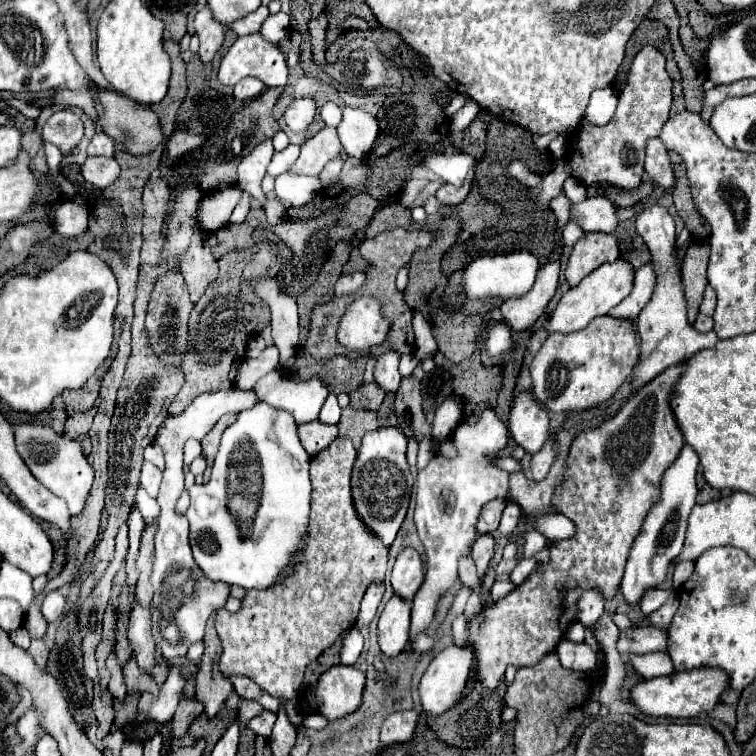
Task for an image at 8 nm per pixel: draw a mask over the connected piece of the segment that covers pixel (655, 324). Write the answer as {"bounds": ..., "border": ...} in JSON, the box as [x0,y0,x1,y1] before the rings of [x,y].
{"bounds":[631,206,717,392],"border":[[[651,206],[643,210],[637,216],[637,234],[645,240],[649,252],[651,252],[651,262],[655,266],[655,290],[647,306],[639,312],[637,316],[637,330],[639,330],[639,340],[641,340],[641,354],[639,362],[633,368],[631,376],[631,392],[641,390],[645,384],[649,384],[653,378],[657,378],[663,370],[669,366],[679,364],[683,358],[689,358],[701,348],[711,348],[717,344],[715,332],[697,332],[689,320],[687,320],[687,310],[685,310],[685,296],[683,296],[683,284],[681,284],[681,268],[679,268],[679,258],[677,258],[677,232],[675,232],[675,222],[667,208],[663,206]]]}

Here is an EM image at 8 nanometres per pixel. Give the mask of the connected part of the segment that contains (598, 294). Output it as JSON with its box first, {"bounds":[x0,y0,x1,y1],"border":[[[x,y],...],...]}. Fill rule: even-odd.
{"bounds":[547,260,635,334],"border":[[[617,260],[613,264],[603,264],[597,270],[593,270],[589,276],[585,276],[577,286],[569,288],[559,304],[555,306],[555,310],[551,312],[549,320],[547,320],[547,334],[555,334],[555,332],[575,332],[585,328],[593,318],[597,316],[605,316],[611,308],[615,308],[623,298],[629,296],[631,288],[633,288],[633,278],[635,278],[635,268],[631,266],[631,262],[625,260]]]}

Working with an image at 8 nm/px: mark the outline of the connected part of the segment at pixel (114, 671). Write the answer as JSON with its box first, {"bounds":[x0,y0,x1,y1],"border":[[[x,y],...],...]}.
{"bounds":[107,652,127,700],"border":[[[111,652],[111,654],[109,654],[109,658],[107,658],[107,668],[109,668],[109,672],[111,672],[109,692],[111,692],[111,694],[113,694],[117,700],[123,700],[123,698],[125,698],[125,694],[127,694],[127,688],[125,688],[123,668],[119,666],[115,652]]]}

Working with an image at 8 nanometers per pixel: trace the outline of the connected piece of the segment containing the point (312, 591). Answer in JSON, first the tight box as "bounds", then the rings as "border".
{"bounds":[215,436,387,700],"border":[[[337,436],[325,450],[311,458],[311,482],[313,482],[313,500],[309,516],[309,538],[307,552],[303,552],[303,564],[299,572],[287,580],[287,584],[271,590],[249,590],[243,598],[239,612],[231,614],[219,610],[215,618],[217,634],[223,642],[221,654],[221,672],[225,676],[239,674],[251,676],[263,690],[281,700],[297,698],[297,692],[303,684],[305,668],[313,662],[325,648],[329,648],[347,628],[353,628],[359,602],[371,582],[377,582],[385,576],[387,568],[387,548],[379,540],[371,538],[371,532],[363,528],[363,522],[355,516],[351,504],[351,468],[355,464],[357,450],[353,448],[347,436]]]}

